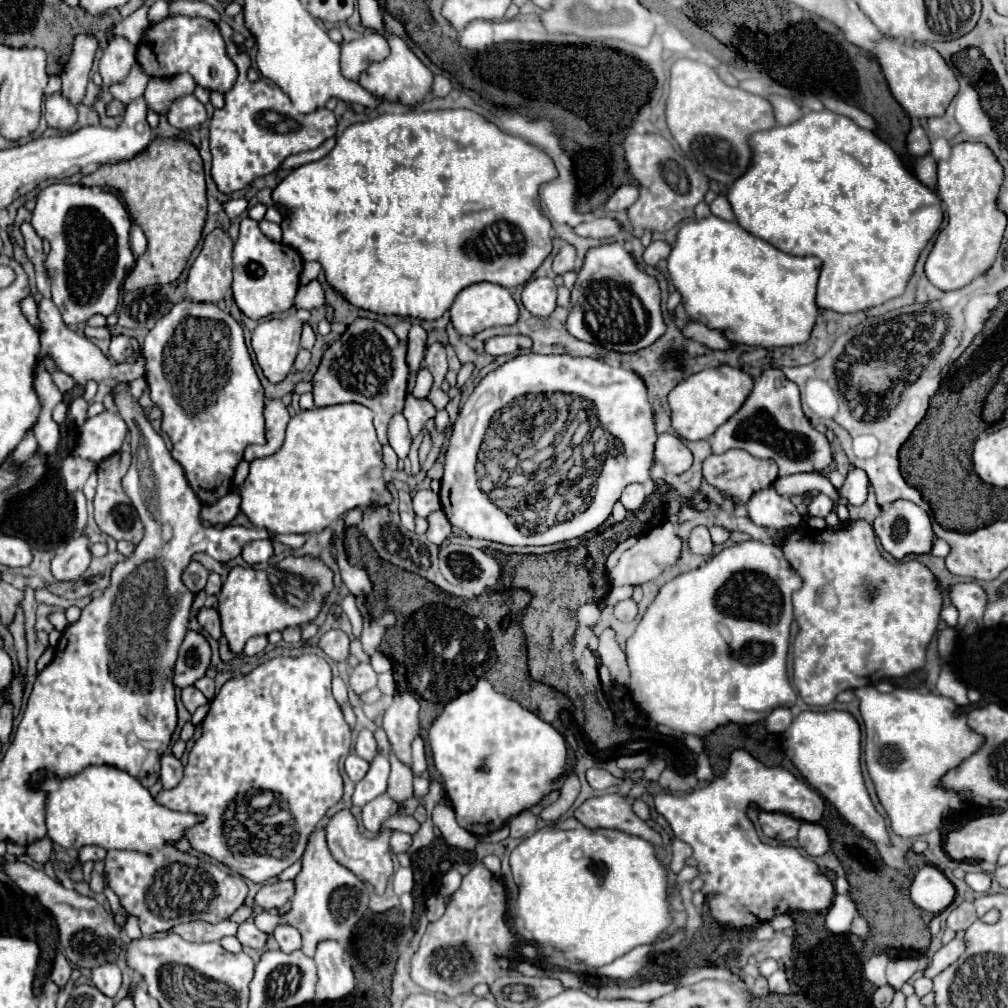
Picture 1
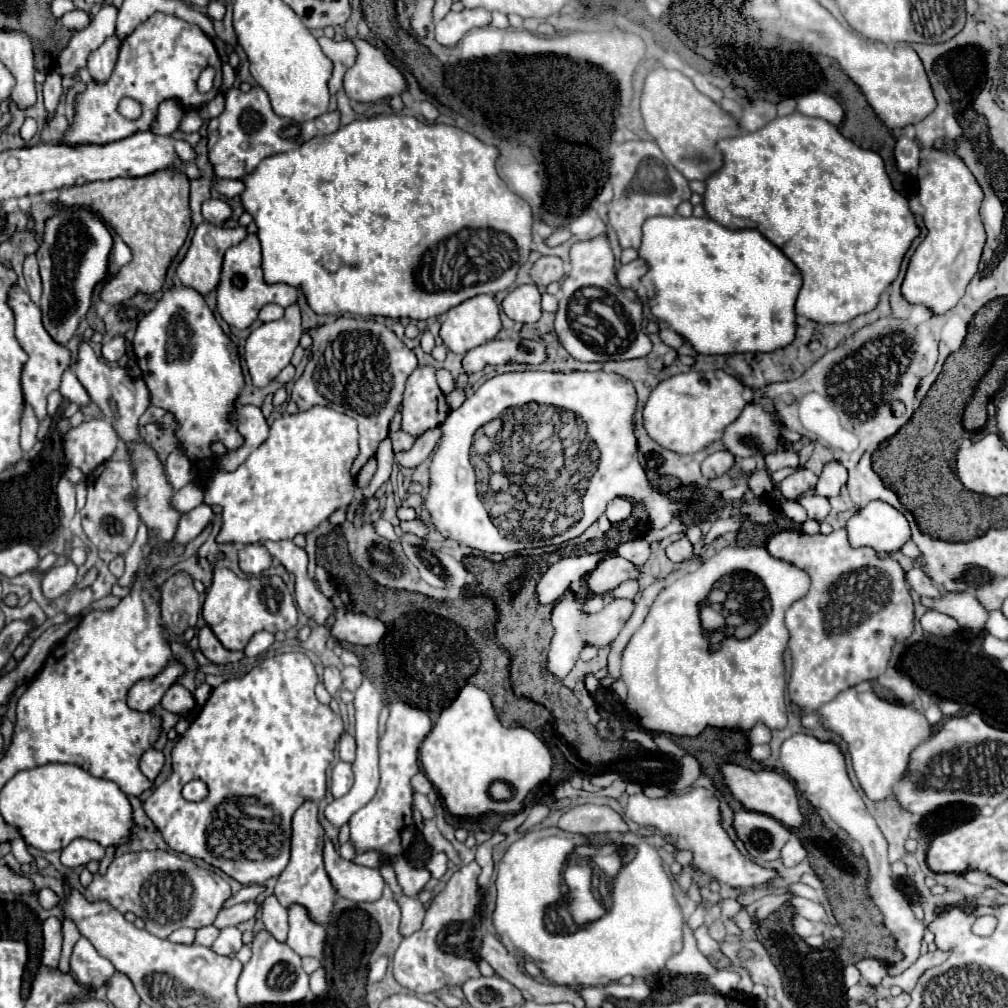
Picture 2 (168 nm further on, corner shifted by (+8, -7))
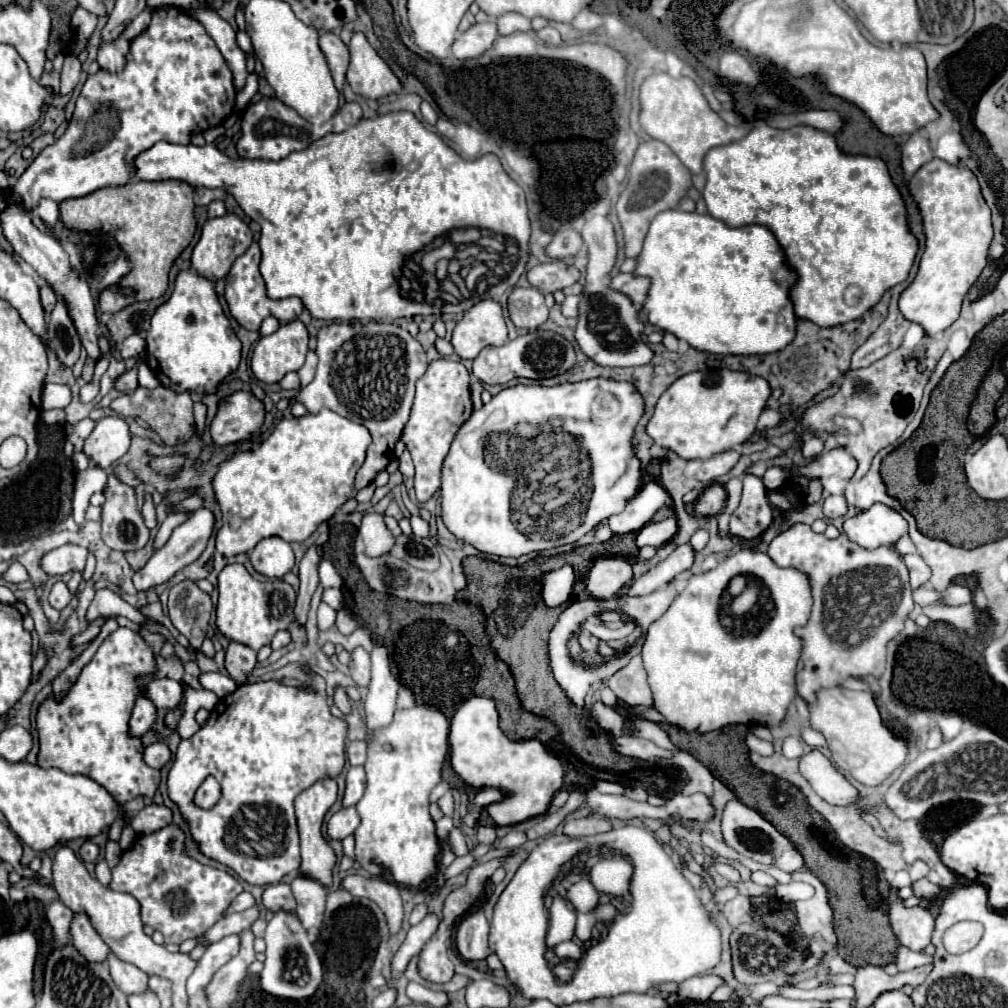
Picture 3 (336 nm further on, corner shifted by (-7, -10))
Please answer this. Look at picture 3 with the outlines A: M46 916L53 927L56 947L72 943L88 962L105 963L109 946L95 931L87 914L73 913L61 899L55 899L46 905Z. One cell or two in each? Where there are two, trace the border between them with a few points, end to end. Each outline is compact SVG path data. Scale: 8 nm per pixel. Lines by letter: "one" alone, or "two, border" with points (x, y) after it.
A: two, border (73, 913), (69, 925), (69, 935), (72, 942)

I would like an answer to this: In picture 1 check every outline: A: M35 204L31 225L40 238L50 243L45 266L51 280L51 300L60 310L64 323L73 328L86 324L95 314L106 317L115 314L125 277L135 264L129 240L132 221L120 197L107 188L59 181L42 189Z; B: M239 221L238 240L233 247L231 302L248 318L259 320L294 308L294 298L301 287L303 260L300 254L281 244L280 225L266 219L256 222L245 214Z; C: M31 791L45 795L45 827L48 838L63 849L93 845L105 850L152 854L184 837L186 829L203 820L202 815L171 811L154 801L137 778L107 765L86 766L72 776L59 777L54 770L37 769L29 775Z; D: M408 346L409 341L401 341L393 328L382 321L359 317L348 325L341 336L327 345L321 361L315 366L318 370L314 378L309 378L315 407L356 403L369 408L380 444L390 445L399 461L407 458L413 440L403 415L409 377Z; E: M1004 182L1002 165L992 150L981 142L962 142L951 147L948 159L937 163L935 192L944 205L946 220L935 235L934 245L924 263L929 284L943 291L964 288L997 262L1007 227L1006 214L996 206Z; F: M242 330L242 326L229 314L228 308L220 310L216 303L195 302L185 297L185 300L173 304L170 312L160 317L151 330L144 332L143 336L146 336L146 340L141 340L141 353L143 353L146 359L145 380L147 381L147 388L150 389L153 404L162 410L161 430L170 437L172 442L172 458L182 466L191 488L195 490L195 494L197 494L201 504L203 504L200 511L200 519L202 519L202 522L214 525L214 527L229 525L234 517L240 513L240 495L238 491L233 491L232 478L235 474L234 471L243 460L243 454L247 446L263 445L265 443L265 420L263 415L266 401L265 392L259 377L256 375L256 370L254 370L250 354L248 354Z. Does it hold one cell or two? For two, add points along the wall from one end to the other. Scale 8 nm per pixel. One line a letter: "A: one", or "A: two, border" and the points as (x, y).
A: one
B: two, border (258, 222), (260, 230), (268, 238), (280, 242)
C: one
D: two, border (402, 413), (397, 412), (387, 424), (386, 437), (389, 444)
E: one
F: two, border (233, 491), (226, 493), (212, 503), (203, 505)

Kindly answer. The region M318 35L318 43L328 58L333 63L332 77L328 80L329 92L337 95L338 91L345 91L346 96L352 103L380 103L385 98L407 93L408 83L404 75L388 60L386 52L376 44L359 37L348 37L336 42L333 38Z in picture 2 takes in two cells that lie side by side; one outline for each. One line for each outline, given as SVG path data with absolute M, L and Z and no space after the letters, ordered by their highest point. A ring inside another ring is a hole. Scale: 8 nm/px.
M318 35L318 43L328 58L333 63L332 77L328 80L329 92L331 95L337 95L338 91L343 90L343 79L348 68L356 64L357 48L350 37L336 42L333 38Z
M350 37L357 48L356 64L348 68L343 79L343 91L352 103L380 103L385 98L398 95L404 96L407 93L408 83L404 75L388 60L386 52L376 44L366 39Z

